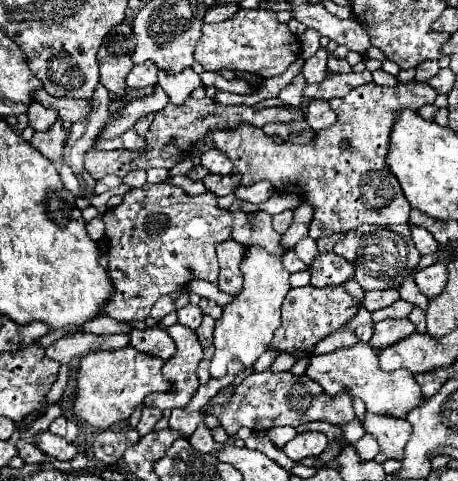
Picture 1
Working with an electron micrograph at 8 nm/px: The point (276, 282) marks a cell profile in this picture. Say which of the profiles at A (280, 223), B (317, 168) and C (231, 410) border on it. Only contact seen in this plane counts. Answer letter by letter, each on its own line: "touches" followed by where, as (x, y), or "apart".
A: apart
B: apart
C: touches (244, 378)

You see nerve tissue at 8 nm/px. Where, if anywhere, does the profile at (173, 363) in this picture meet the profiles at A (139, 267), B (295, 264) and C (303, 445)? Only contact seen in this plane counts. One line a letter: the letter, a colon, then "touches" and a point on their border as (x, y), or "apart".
A: apart
B: apart
C: apart

